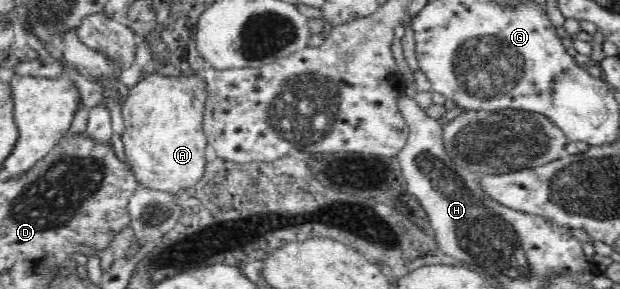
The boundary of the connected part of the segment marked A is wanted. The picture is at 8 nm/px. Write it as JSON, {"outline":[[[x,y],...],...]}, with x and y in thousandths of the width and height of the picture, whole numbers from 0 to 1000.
{"outline":[[[242,249],[208,308],[195,363],[202,433],[195,481],[203,550],[229,644],[287,675],[324,623],[334,567],[327,398],[335,336],[335,304],[319,253]]]}

